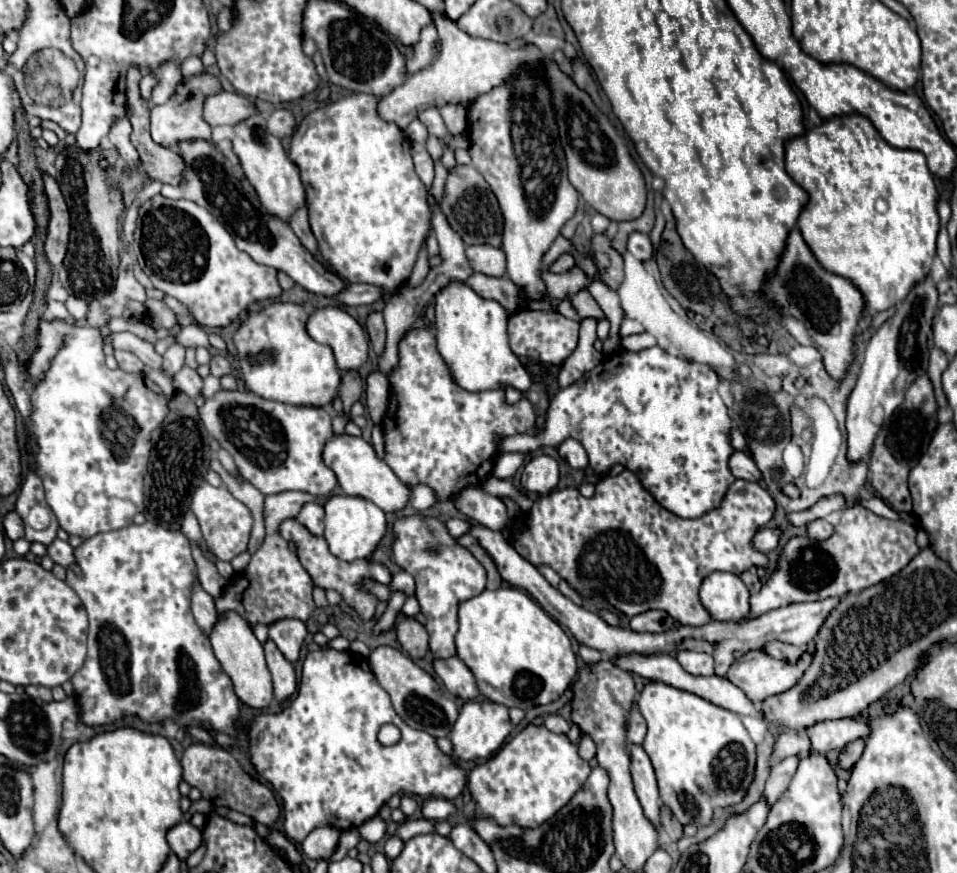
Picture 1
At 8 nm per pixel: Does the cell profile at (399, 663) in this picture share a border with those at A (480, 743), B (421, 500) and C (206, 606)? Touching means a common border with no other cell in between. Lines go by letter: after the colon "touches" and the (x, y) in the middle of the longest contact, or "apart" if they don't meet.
A: touches (454, 722)
B: apart
C: apart

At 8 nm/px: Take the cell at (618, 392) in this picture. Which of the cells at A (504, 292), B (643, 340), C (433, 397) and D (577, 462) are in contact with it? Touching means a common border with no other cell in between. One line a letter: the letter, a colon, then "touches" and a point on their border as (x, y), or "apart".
A: apart
B: touches (638, 350)
C: touches (511, 436)
D: touches (581, 446)

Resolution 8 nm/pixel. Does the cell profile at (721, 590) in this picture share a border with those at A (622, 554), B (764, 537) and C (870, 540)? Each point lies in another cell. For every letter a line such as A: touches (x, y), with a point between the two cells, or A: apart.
A: touches (701, 585)
B: apart
C: touches (749, 605)

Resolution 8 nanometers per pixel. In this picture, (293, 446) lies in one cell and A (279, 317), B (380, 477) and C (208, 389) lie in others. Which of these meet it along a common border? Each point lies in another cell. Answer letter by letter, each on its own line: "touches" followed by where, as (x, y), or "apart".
A: touches (283, 402)
B: touches (326, 464)
C: touches (214, 394)

